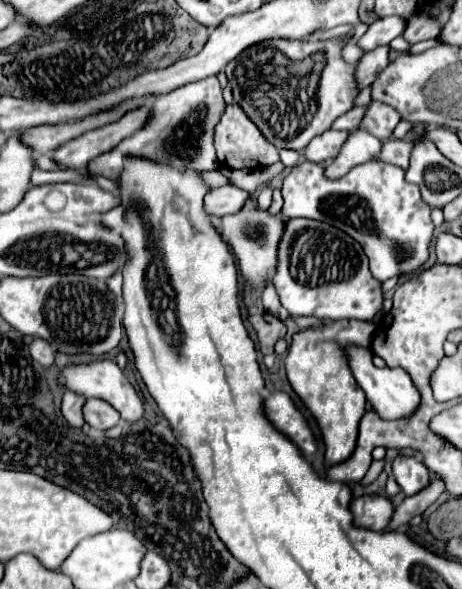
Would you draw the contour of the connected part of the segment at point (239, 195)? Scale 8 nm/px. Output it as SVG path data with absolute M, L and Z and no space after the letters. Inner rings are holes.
M224 185L224 187L214 187L206 193L204 207L208 215L228 215L240 211L246 199L248 199L246 191L232 185Z

